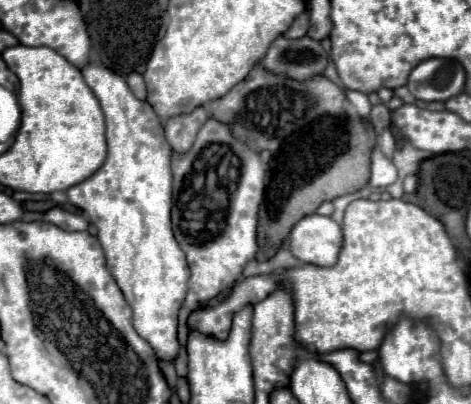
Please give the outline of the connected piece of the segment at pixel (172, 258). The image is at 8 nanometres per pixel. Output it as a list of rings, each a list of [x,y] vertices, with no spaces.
[[[88,62],[80,72],[102,106],[108,156],[90,178],[72,186],[66,194],[98,228],[98,240],[106,252],[108,268],[132,308],[138,336],[152,346],[158,360],[174,362],[180,354],[178,312],[186,298],[190,268],[182,248],[174,240],[170,224],[172,148],[152,106],[138,100],[120,74],[96,62]]]

